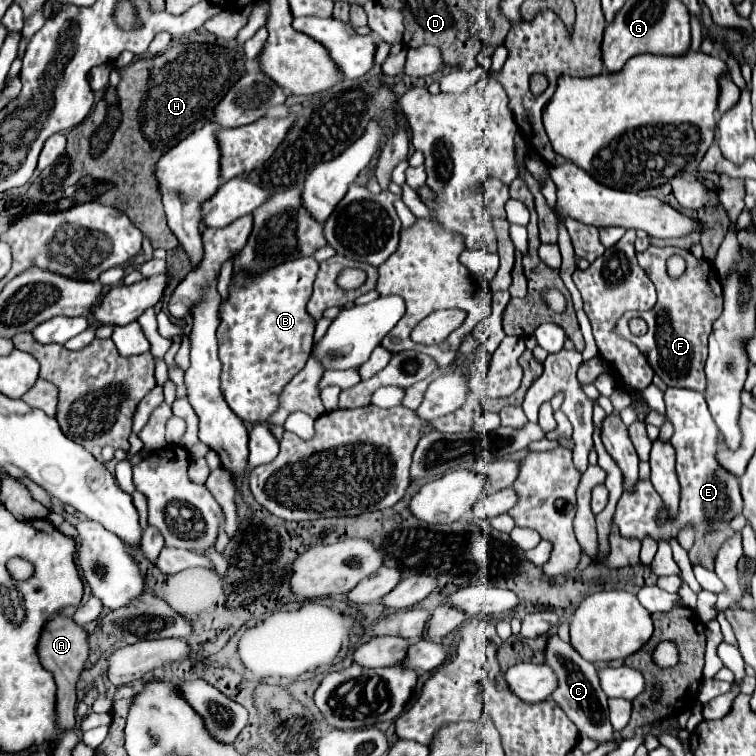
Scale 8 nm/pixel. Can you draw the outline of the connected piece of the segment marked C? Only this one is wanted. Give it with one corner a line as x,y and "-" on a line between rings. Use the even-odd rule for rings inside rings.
557,634
547,638
547,646
545,646
545,664
549,668
553,668
553,672
557,674
557,690
553,690
553,700
557,704
561,704
561,708
565,710
565,714
569,716
569,720
589,738
595,738
599,744
613,740
613,728
609,722
609,708
607,708
607,696
599,686
599,678
597,678
597,670
593,668
591,662
583,660
571,644
563,642

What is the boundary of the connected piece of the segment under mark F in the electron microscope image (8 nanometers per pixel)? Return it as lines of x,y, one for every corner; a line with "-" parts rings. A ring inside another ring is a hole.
649,246
645,252
637,254
639,266
647,272
651,282
657,290
657,304
653,310
647,312
625,312
619,320
615,330
633,342
653,366
653,372
667,384
677,388
689,388
703,392
705,390
705,360
707,360
707,338
711,334
713,322
721,316
723,310
723,294
721,282
715,266
705,258
695,258
685,248
675,246
-
671,254
681,254
687,260
687,270
681,278
669,278
665,262
-
639,316
647,322
649,332
645,336
633,336
629,332
627,322

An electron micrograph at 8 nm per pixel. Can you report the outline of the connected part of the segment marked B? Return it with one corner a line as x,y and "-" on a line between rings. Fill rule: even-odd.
313,256
297,258
273,266
261,274
249,274
247,270
233,272
229,284
229,296
221,306
221,324
217,328
219,360
221,360
221,392
229,408
241,416
243,422
267,422
273,412
277,412
279,396
285,384
305,366
313,350
313,330
315,322
307,314
305,306
311,298
313,282
319,264

